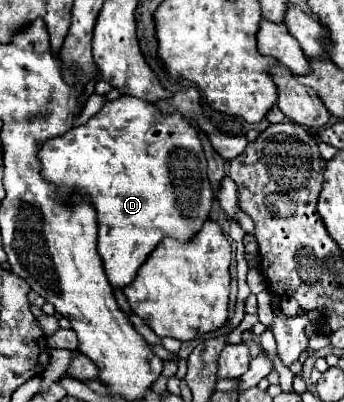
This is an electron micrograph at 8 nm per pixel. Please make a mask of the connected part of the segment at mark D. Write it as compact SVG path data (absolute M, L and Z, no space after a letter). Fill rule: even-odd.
M119 96L117 100L107 102L87 124L71 128L67 134L45 142L39 150L39 158L43 176L49 182L57 182L61 192L85 194L91 198L99 224L97 250L107 278L115 288L123 288L135 278L139 266L165 236L187 240L197 234L201 224L209 218L213 190L207 178L207 160L195 130L191 130L191 124L183 114L173 112L165 116L147 100L143 102L135 96ZM183 192L187 196L187 206L181 202Z

